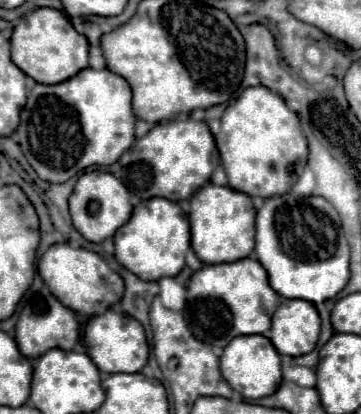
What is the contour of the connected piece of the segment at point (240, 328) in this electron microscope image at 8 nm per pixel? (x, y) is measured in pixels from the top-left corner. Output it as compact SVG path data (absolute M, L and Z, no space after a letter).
M243 258L229 264L203 266L187 286L185 318L201 342L225 348L233 338L243 334L263 334L271 328L271 316L277 308L279 294L271 288L265 268L255 258Z

